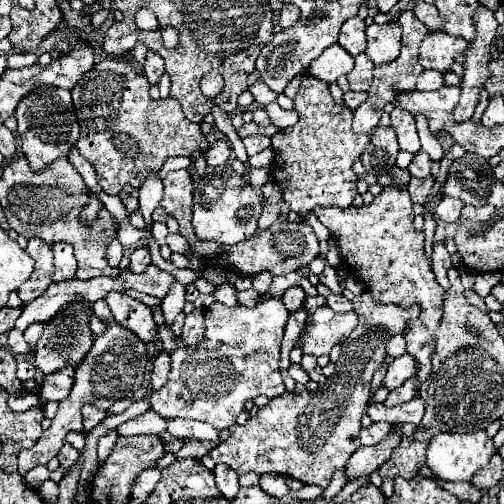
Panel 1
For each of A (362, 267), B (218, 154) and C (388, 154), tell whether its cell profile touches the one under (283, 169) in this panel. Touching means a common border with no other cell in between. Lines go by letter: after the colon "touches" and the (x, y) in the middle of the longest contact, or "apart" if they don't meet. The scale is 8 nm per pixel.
A: touches (331, 206)
B: apart
C: touches (365, 146)

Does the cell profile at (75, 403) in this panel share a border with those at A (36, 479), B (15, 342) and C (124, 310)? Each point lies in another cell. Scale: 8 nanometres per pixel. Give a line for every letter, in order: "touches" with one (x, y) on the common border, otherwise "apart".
A: touches (33, 467)
B: apart
C: touches (131, 331)

